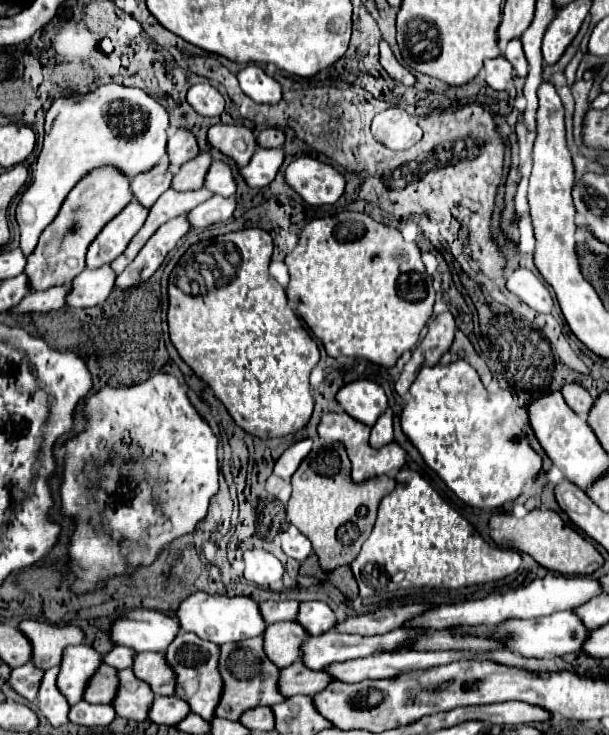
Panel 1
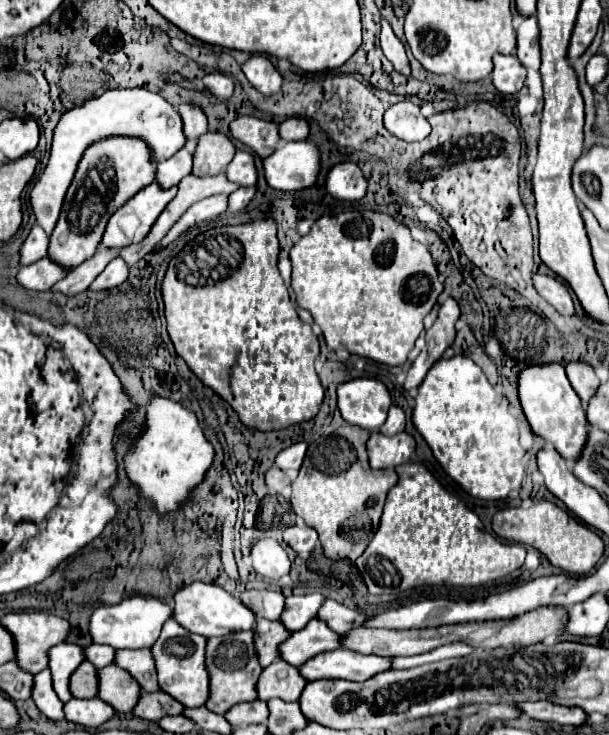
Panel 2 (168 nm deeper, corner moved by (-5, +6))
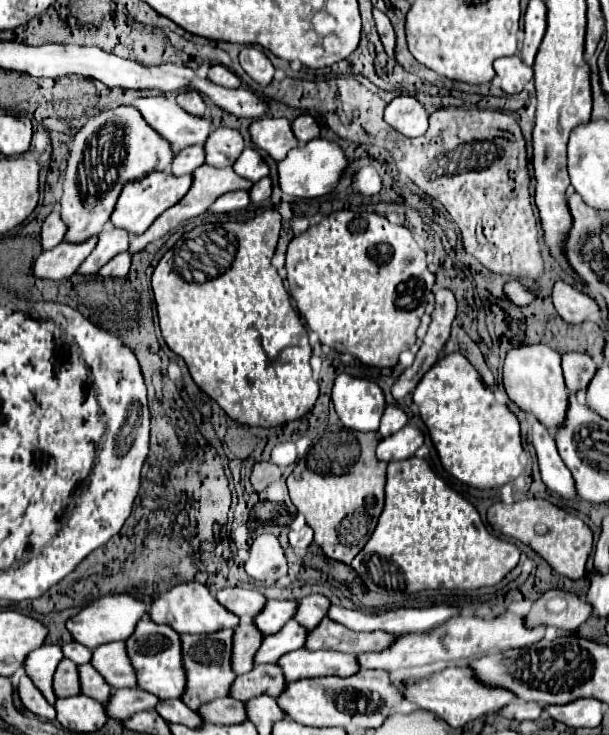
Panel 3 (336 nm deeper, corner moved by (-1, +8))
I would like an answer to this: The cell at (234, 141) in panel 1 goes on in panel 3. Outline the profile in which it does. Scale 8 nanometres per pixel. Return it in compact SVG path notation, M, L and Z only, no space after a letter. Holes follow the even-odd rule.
M259 118L249 126L251 140L257 148L269 152L277 162L287 156L287 152L299 146L299 140L293 136L291 122L287 118Z

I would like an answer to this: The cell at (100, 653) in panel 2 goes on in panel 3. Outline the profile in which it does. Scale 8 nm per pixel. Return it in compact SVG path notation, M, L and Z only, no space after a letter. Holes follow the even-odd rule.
M67 642L61 646L61 650L63 650L63 656L75 664L87 664L89 662L89 648L85 648L77 642Z

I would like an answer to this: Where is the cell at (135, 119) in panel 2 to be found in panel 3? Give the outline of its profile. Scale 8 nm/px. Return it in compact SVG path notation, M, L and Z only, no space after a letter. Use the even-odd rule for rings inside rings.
M147 96L147 98L133 98L127 102L141 110L143 118L147 118L149 126L163 134L165 140L173 146L177 154L185 146L191 144L205 144L209 132L213 128L213 120L207 116L193 116L185 112L175 100L165 96Z

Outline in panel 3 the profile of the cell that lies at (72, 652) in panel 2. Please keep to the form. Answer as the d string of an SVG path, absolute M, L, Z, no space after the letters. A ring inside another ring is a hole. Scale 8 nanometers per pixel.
M39 646L37 650L29 652L25 658L25 674L33 680L33 684L49 704L57 700L51 688L51 682L53 682L53 670L61 660L63 660L63 654L59 646Z

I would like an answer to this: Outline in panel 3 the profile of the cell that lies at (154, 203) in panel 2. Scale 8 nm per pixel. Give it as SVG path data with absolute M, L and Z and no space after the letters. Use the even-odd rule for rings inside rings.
M153 172L153 174L147 174L143 180L129 182L117 200L115 212L111 214L113 226L129 230L131 234L145 232L169 206L175 206L189 192L191 182L193 182L191 174L173 176L171 172Z

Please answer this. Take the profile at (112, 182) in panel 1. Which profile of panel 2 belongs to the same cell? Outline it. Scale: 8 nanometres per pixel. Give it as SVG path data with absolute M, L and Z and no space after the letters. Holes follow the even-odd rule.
M113 138L101 140L101 144L93 144L93 148L89 148L89 152L85 152L85 156L81 158L77 176L69 186L61 216L53 234L49 236L47 256L55 264L61 264L69 270L89 260L101 242L105 224L111 214L153 180L155 164L149 160L149 148L145 148L141 140Z

